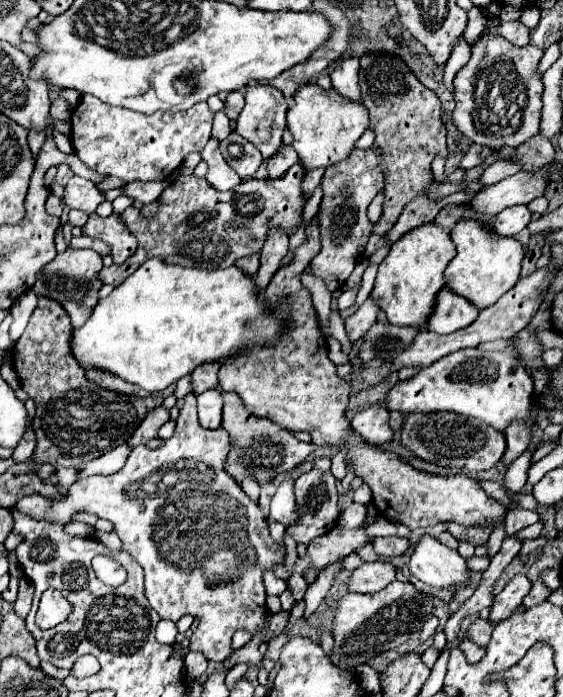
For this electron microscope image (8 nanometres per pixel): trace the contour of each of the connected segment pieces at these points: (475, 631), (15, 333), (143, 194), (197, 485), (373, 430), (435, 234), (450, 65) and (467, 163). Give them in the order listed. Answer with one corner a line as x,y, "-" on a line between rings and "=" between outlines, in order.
476,618
476,620
470,624
468,634
470,634
470,638
472,638
476,644
486,646
486,644
488,644
488,638
490,638
490,634
492,634
492,630
494,630
494,626
496,626
496,624
490,622
490,620
=
32,290
24,292
24,294
14,302
14,306
10,308
10,312
12,312
12,316
14,316
14,322
12,322
12,326
10,326
10,336
12,336
14,340
18,340
20,334
24,332
24,328
26,328
26,324
28,324
28,318
30,318
30,314
34,312
34,308
36,308
36,294
34,294
=
169,180
154,181
154,182
141,182
134,181
126,188
116,188
114,190
102,191
106,200
112,202
116,197
120,195
126,195
132,197
134,200
138,200
143,204
148,204
157,200
160,194
170,185
=
188,394
180,416
176,420
176,432
162,448
150,450
138,446
130,452
122,470
110,476
90,476
84,486
70,486
66,496
44,498
42,494
30,494
16,502
14,510
40,518
46,522
68,524
74,514
88,512
98,518
110,520
126,550
146,574
146,598
160,618
178,622
184,614
198,616
198,628
192,636
190,650
202,652
208,660
222,662
230,656
232,634
240,628
254,632
266,618
266,592
262,584
262,572
272,570
274,564
284,562
284,550
274,544
268,534
268,526
256,502
252,502
242,488
224,474
224,458
228,454
228,432
224,428
204,430
196,414
196,396
=
368,406
366,410
358,412
352,420
352,428
372,446
384,446
392,440
394,432
388,424
390,412
384,406
=
422,224
406,232
398,242
390,246
388,256
382,260
372,290
372,298
378,298
380,308
386,312
388,322
396,326
416,326
426,324
428,314
432,312
434,298
444,282
444,268
456,256
454,242
446,230
436,224
=
460,36
460,42
456,42
452,56
444,68
444,84
448,86
448,90
452,90
452,80
454,80
456,72
468,62
468,58
470,58
470,44
464,40
464,36
=
473,144
468,152
464,155
464,158
459,164
459,168
464,168
465,170
469,170
470,168
474,168
478,164
481,164
486,157
495,152
494,149
488,146
481,146
478,144

